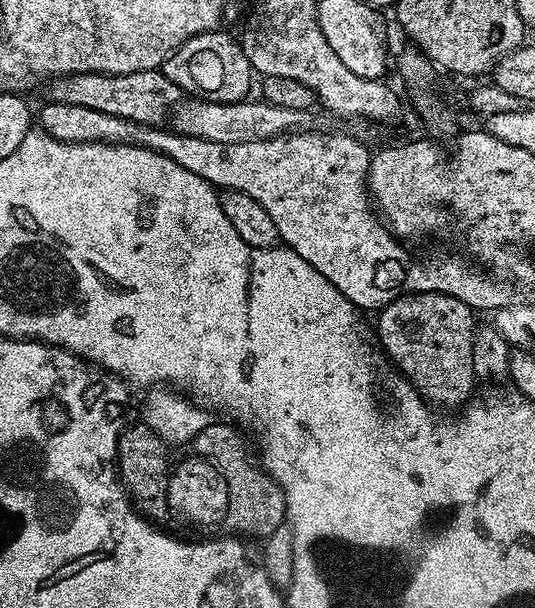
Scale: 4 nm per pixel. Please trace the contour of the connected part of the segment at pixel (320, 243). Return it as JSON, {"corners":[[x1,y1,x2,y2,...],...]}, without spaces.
{"corners":[[57,101,45,106,38,113,38,125,54,139,66,143,105,141,108,145,137,145,158,151,174,159,178,167,194,171,194,175,206,179,217,190,233,189,250,195,250,199,258,199,266,215,270,215,274,227,278,227,280,241,302,255,302,259,306,259,314,271,326,275,326,279,334,283,334,287,338,287,338,291,342,291,342,295,346,295,346,299,350,299,350,303,361,311,379,311,395,297,402,297,405,293,448,293,467,303,474,311,495,311,513,304,511,284,503,285,488,275,483,281,476,281,476,271,470,271,460,261,412,261,411,255,400,246,403,244,393,236,389,226,378,220,370,204,368,168,372,162,372,153,358,138,348,133,289,131,283,137,262,139,258,143,210,143,210,139,194,139,164,127,139,125,114,115,102,115,102,111,90,111,90,107,74,107]]}

